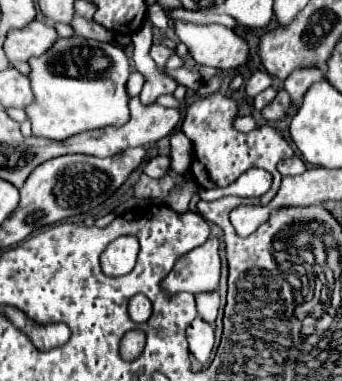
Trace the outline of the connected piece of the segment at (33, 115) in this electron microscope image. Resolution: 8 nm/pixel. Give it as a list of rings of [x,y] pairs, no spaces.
[[[82,36],[58,38],[46,54],[30,60],[30,68],[30,82],[36,100],[26,108],[26,114],[32,122],[34,136],[68,140],[82,132],[124,126],[130,120],[130,96],[126,90],[130,64],[124,48]]]

